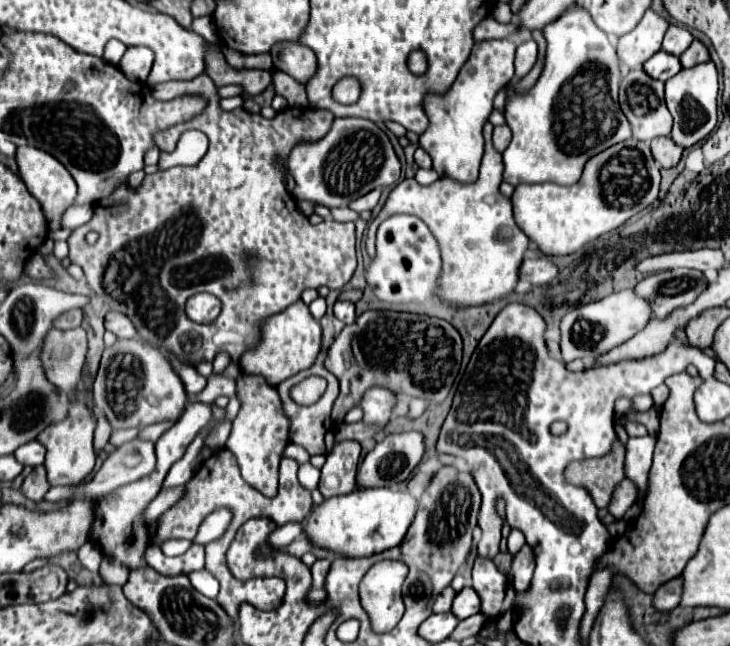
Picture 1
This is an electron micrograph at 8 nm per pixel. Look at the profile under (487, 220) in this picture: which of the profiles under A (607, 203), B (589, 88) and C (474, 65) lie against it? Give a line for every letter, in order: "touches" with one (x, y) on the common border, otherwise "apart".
A: touches (517, 224)
B: touches (503, 167)
C: touches (479, 162)

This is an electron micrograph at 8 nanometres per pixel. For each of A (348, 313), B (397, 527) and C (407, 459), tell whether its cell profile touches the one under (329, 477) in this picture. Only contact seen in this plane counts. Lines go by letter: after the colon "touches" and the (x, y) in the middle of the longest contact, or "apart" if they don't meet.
A: apart
B: touches (340, 494)
C: touches (355, 476)

